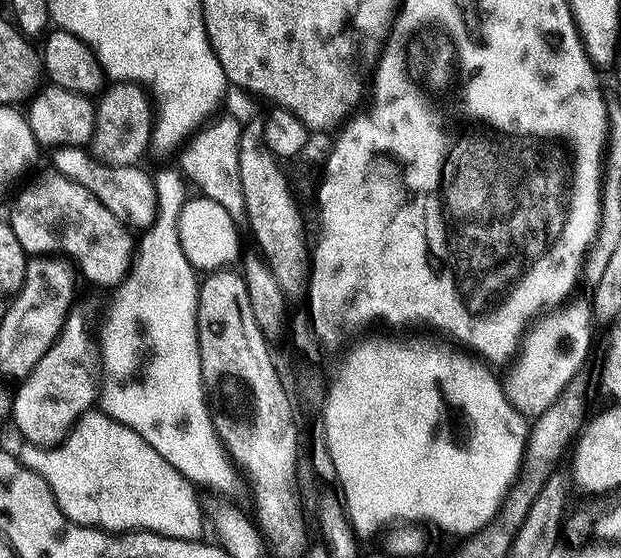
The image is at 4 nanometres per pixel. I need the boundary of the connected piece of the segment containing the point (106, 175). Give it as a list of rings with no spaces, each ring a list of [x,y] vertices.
[[[65,146],[54,148],[52,150],[51,161],[54,172],[59,173],[69,180],[85,187],[87,191],[93,193],[113,215],[117,216],[127,227],[131,229],[146,229],[150,227],[155,220],[155,205],[156,205],[156,189],[152,176],[141,170],[140,166],[134,167],[113,167],[94,156],[94,154],[84,147]]]

